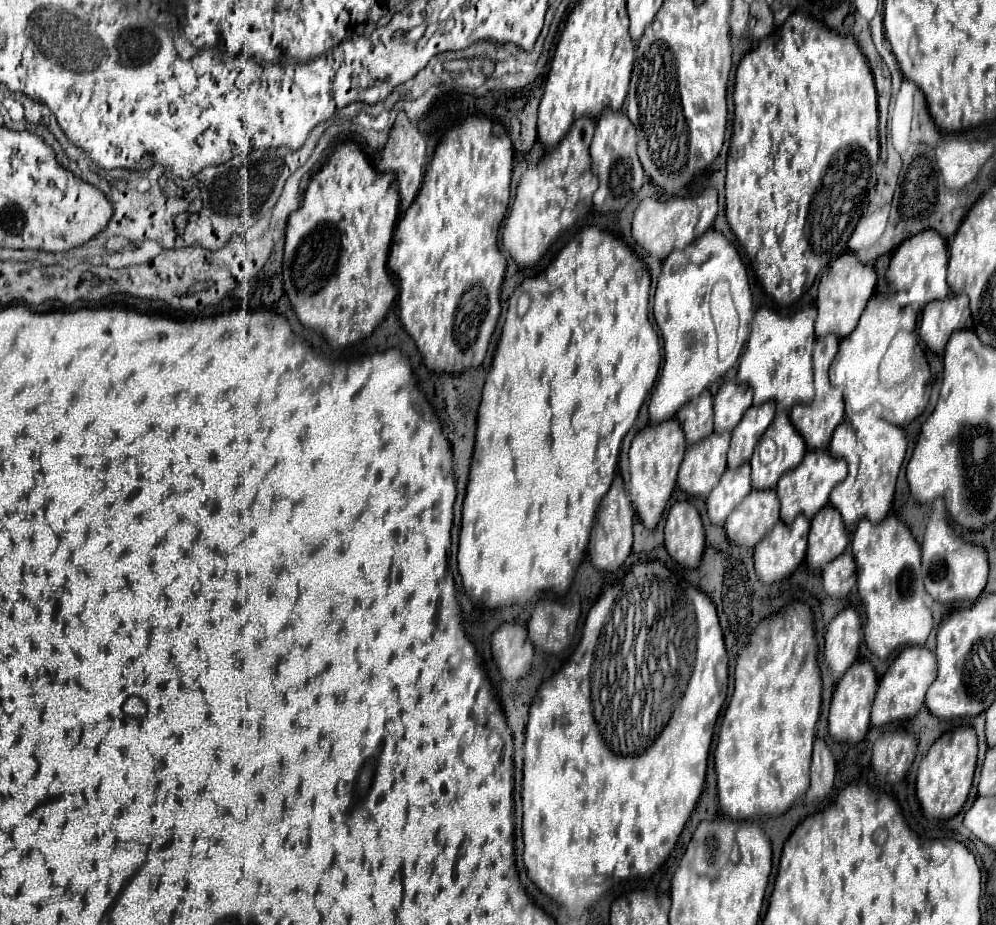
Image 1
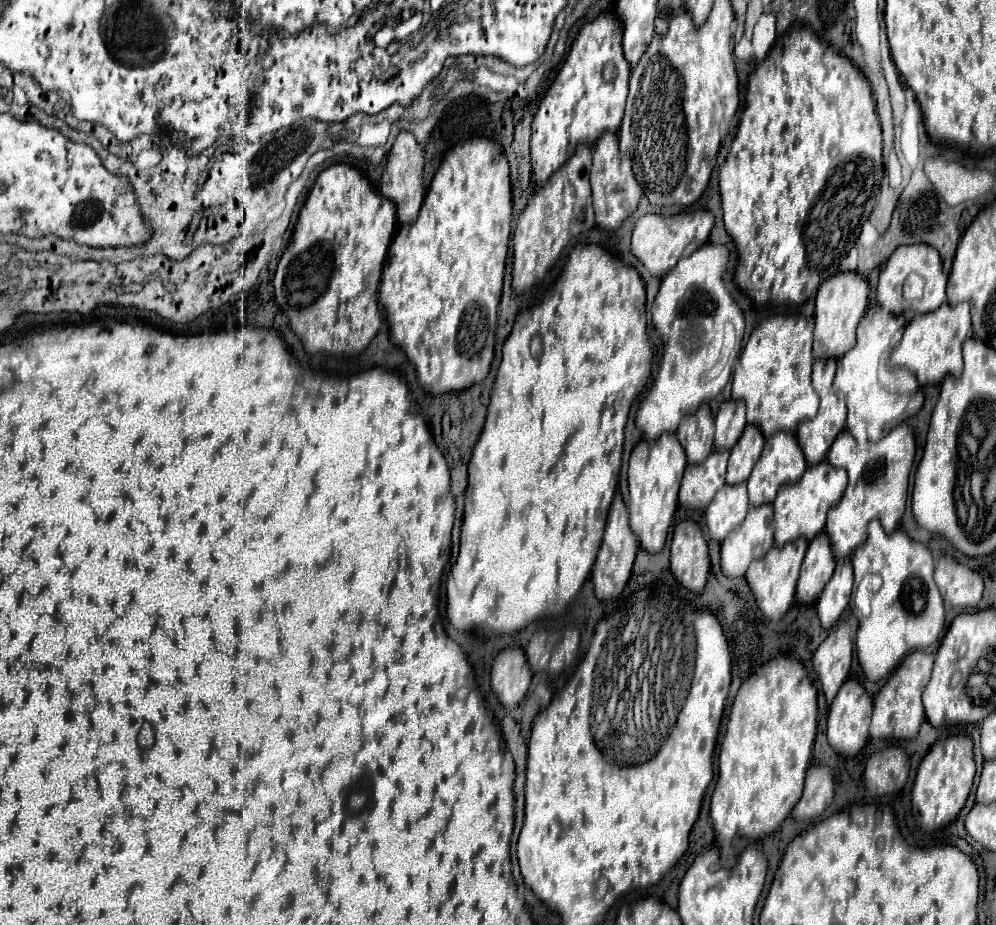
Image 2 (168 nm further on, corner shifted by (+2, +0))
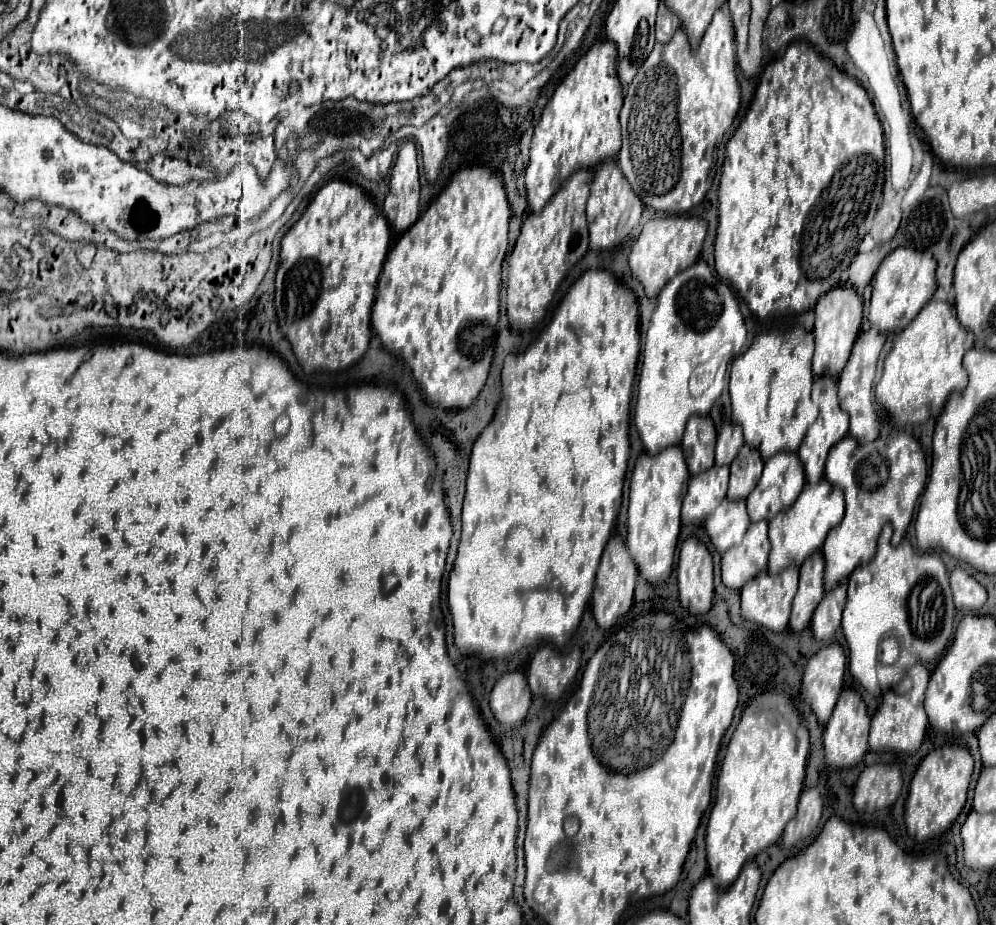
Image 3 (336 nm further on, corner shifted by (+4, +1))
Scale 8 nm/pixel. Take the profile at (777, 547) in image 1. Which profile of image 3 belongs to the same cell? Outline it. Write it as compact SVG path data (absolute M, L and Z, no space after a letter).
M788 566L782 572L770 576L768 570L762 570L756 574L752 580L748 580L740 594L742 594L742 616L750 622L756 622L772 632L782 632L788 628L788 618L790 618L790 608L792 600L798 590L798 566Z

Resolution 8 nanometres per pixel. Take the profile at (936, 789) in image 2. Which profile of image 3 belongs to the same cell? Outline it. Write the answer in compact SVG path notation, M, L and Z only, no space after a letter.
M940 746L932 750L918 766L906 800L906 828L914 840L926 840L946 832L958 818L972 778L972 756L964 746Z

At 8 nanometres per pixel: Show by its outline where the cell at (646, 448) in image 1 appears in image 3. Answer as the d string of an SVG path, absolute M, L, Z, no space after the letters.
M668 446L662 454L650 458L640 454L632 478L628 496L628 536L626 546L640 568L640 574L650 584L660 584L670 576L674 564L674 550L680 534L680 506L686 494L686 482L690 474L686 468L680 446Z

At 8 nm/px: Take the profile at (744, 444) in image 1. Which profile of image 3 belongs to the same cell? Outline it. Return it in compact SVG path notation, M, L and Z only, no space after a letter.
M744 444L742 450L738 452L738 456L734 458L734 462L730 464L728 498L744 500L754 490L754 486L762 474L762 466L764 466L764 460L758 454L758 450Z

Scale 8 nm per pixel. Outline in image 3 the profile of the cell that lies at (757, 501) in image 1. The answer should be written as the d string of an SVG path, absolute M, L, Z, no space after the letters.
M752 522L744 534L744 540L728 548L722 554L722 582L726 588L740 590L748 578L754 578L760 570L766 568L770 554L768 540L768 522Z

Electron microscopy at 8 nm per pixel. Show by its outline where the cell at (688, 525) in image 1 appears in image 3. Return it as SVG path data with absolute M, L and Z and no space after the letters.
M688 536L682 542L676 576L682 606L690 614L708 612L714 596L712 556L696 536Z

